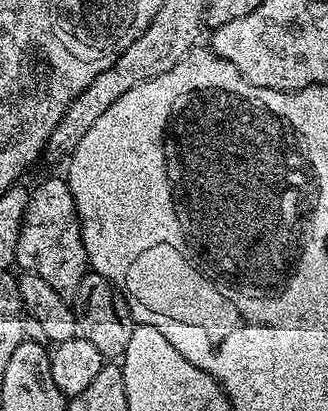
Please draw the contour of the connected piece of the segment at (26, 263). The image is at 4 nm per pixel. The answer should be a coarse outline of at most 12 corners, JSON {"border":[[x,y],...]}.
{"border":[[67,180],[31,190],[16,265],[69,299],[90,266]]}

